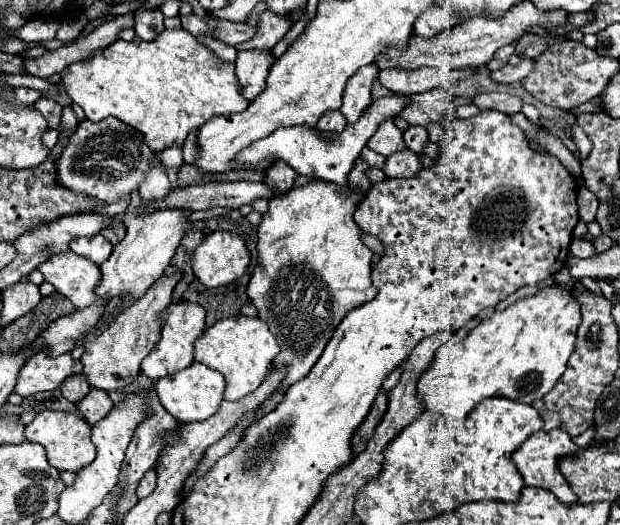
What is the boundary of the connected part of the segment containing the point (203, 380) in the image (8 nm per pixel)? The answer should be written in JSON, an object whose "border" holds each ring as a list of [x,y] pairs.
{"border":[[[194,362],[192,366],[184,368],[182,372],[176,372],[172,376],[160,378],[156,382],[156,392],[162,402],[162,406],[178,420],[178,422],[202,422],[214,416],[222,404],[222,394],[224,394],[224,376],[200,362]]]}

